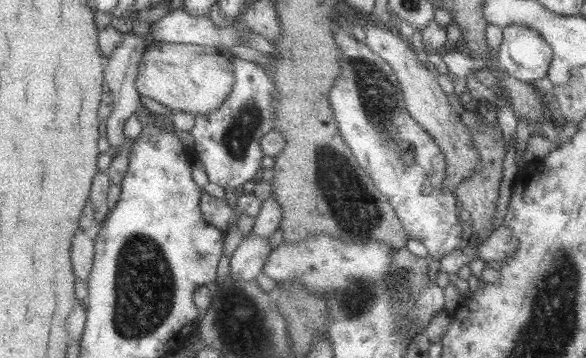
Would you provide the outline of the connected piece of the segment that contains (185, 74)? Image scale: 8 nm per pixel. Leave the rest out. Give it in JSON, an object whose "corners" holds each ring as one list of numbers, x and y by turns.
{"corners":[[148,42,143,52,135,76,135,89,141,97,147,97,170,111,183,113,209,114,221,106,221,102,229,96,233,88,233,73,228,54,219,51,217,47,193,45,188,43]]}

